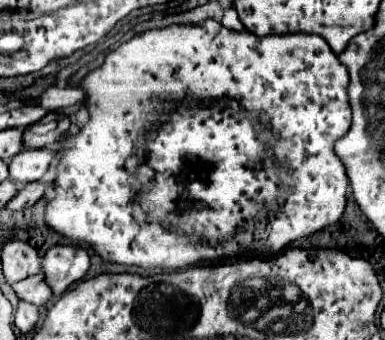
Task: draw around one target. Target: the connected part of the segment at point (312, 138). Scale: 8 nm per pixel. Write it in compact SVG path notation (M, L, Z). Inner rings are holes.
M204 20L204 22L194 24L194 26L188 26L188 24L186 26L168 26L168 28L162 28L162 30L148 30L140 36L134 36L130 42L126 42L120 48L116 48L114 52L110 52L104 60L104 64L100 68L92 70L82 80L82 88L88 94L86 106L90 110L90 120L80 128L78 134L66 136L68 144L62 150L62 160L58 164L54 198L50 198L48 206L46 206L46 224L52 230L56 230L58 234L62 234L64 238L68 238L70 242L76 242L76 244L86 244L88 242L88 244L92 244L96 254L100 254L104 260L120 262L120 264L138 264L142 268L152 268L152 266L180 268L180 266L194 264L194 262L200 262L200 260L232 258L232 256L238 254L238 250L244 250L244 248L258 248L258 250L278 248L278 250L282 250L290 242L294 242L298 238L304 238L308 234L314 234L316 230L322 230L324 226L330 226L330 224L334 224L342 218L342 212L344 212L344 206L346 206L348 178L346 178L344 164L334 154L334 142L340 138L340 134L346 134L346 130L350 128L352 112L350 112L350 104L348 104L348 96L346 96L346 86L348 86L346 66L342 66L338 62L336 54L332 54L330 46L324 42L324 38L320 38L316 34L256 36L252 32L232 32L232 30L224 28L222 24L218 24L216 20ZM250 112L260 112L260 114L266 114L270 118L272 134L274 134L272 140L266 138L266 130L264 130L264 124L262 124L260 116L250 114ZM264 156L270 158L270 164L276 160L278 164L290 168L292 188L288 192L282 188L282 184L278 182L278 178L274 176L270 166L266 168L266 172L258 170L258 164ZM128 158L140 158L138 178L136 180L140 182L142 190L140 190L140 186L136 186L136 182L132 182L132 174L128 174L128 170L126 170L126 160ZM136 204L140 204L140 208L146 210L150 214L150 218L138 216L136 214L136 208L138 208Z

